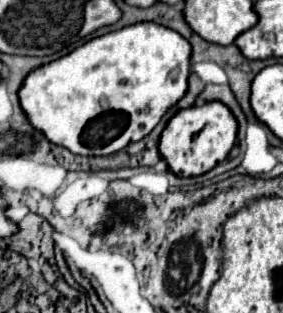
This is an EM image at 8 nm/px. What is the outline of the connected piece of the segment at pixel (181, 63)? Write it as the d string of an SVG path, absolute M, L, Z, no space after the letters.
M155 22L125 26L97 36L67 56L31 70L19 88L19 104L29 124L51 144L63 146L81 156L109 156L123 150L131 142L145 138L163 118L167 108L183 98L189 76L189 54L189 42L171 28Z

